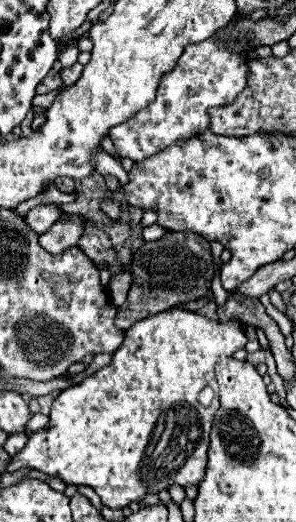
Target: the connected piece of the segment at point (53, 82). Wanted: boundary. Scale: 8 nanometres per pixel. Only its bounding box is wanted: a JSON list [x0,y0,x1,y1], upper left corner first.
[36,71,62,95]

